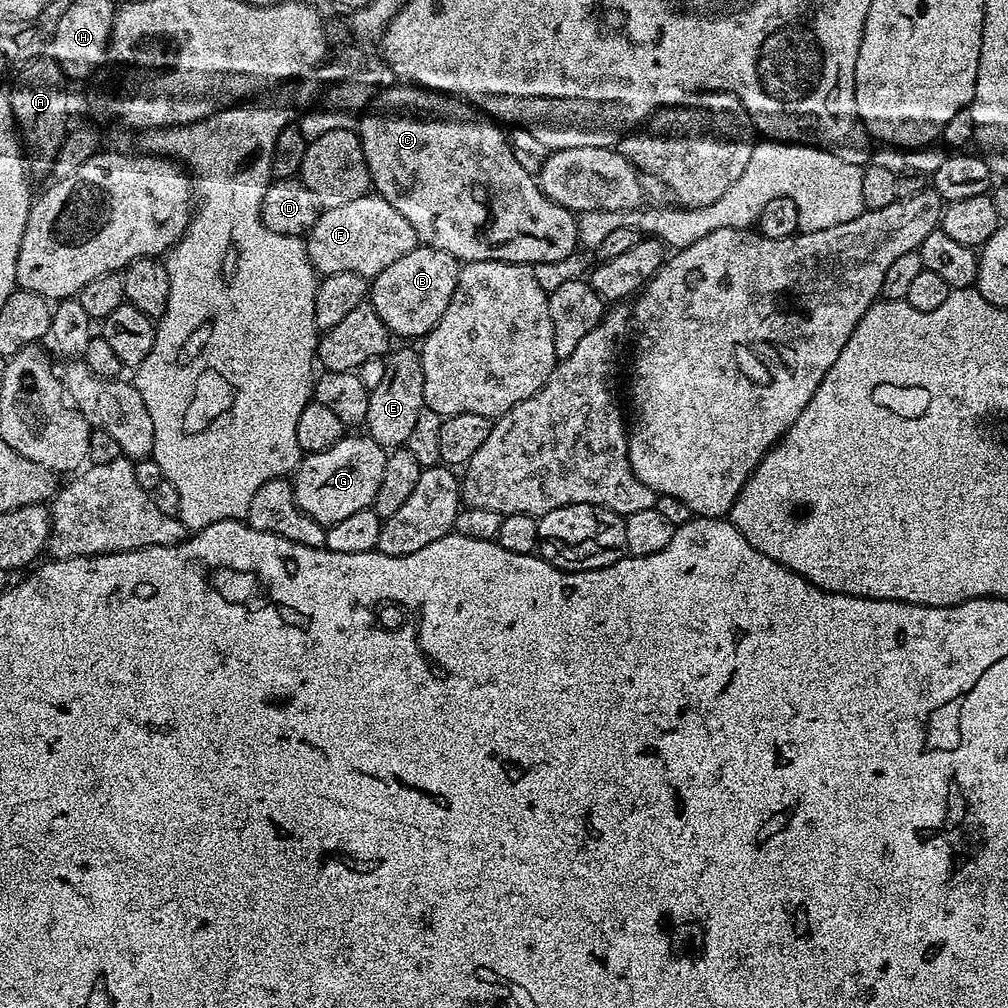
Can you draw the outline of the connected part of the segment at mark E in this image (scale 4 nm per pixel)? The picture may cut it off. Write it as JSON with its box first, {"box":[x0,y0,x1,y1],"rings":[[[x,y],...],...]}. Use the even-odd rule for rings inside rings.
{"box":[366,348,424,450],"rings":[[[400,348],[389,351],[384,360],[386,374],[368,393],[368,409],[366,410],[366,434],[374,442],[378,442],[385,450],[403,448],[410,438],[410,430],[414,430],[414,422],[424,408],[424,375],[419,351],[413,348]]]}

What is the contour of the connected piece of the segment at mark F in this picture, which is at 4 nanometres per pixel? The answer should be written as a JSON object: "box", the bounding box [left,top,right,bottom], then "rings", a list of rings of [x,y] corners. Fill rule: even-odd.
{"box":[306,194,418,278],"rings":[[[365,194],[362,198],[354,198],[354,202],[323,209],[320,217],[314,222],[311,232],[307,233],[306,243],[308,260],[321,277],[353,272],[371,278],[386,270],[386,266],[398,262],[402,254],[410,254],[410,250],[418,247],[414,226],[410,226],[410,222],[406,222],[406,218],[402,218],[402,214],[398,214],[398,210],[394,210],[394,206],[386,202],[386,198],[375,194]]]}

